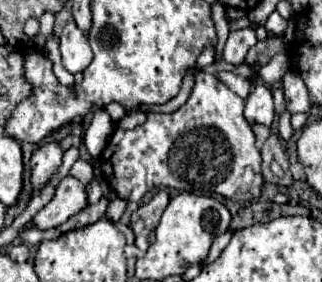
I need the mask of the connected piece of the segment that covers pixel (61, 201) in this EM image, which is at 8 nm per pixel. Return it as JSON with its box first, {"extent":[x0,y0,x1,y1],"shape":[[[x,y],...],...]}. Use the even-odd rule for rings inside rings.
{"extent":[33,176,87,230],"shape":[[[65,176],[57,190],[53,200],[37,212],[37,216],[33,218],[33,224],[41,230],[47,228],[57,228],[61,226],[69,216],[81,212],[87,206],[87,192],[85,192],[85,184],[79,182],[73,176]]]}

